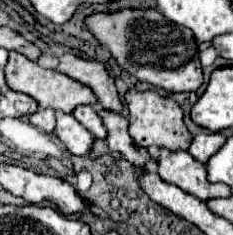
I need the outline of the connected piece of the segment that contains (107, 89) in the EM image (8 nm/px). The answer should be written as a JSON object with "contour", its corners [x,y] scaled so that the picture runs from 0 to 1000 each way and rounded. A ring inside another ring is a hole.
{"contour":[[[279,226],[253,243],[245,302],[305,319],[322,345],[391,370],[391,387],[408,387],[433,455],[494,472],[494,481],[511,481],[528,464],[528,438],[519,438],[519,413],[502,404],[485,328],[459,311],[442,268],[399,260],[399,251],[348,251],[330,234]]]}

